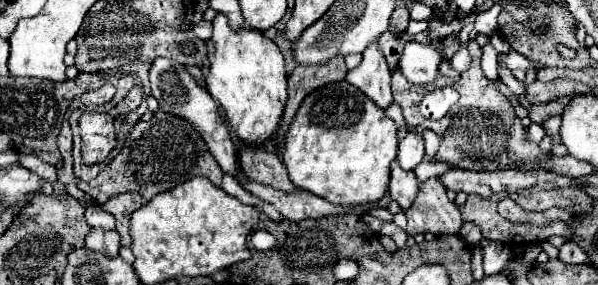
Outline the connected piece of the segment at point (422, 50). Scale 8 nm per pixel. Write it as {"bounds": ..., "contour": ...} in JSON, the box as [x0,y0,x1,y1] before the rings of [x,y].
{"bounds":[399,36,455,84],"contour":[[[447,36],[439,48],[423,46],[419,42],[407,42],[399,58],[399,68],[413,84],[431,84],[439,76],[439,64],[443,60],[445,46],[453,44],[455,36]]]}

